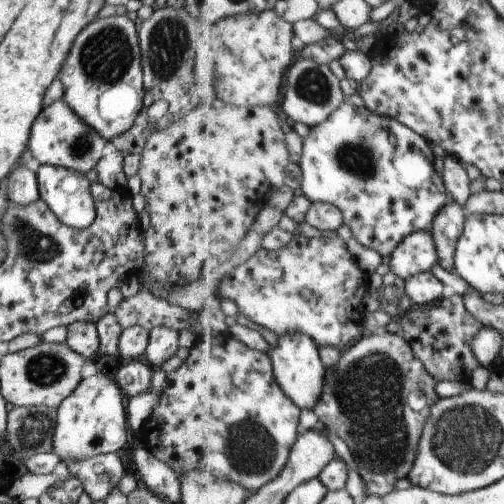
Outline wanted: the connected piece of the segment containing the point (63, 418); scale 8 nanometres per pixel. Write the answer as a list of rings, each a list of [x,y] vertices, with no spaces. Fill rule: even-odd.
[[[98,371],[80,381],[72,394],[69,394],[57,408],[56,426],[50,434],[52,454],[62,462],[82,460],[90,456],[116,453],[123,448],[126,437],[126,396],[109,371]]]

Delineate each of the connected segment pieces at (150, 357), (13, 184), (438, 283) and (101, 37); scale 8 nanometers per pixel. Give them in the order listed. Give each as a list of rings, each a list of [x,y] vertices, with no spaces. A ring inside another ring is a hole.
[[[165,326],[149,331],[149,342],[145,353],[146,360],[152,368],[160,368],[174,354],[183,354],[187,338],[179,332],[174,332]]]
[[[18,166],[8,178],[8,199],[12,205],[28,206],[40,200],[36,173],[28,166]]]
[[[432,271],[423,272],[407,280],[405,290],[414,306],[430,306],[432,302],[443,298],[444,282],[436,278],[436,274]]]
[[[114,15],[88,24],[88,28],[84,28],[80,36],[76,36],[58,78],[62,80],[64,87],[64,102],[72,108],[72,112],[75,112],[80,120],[83,120],[90,128],[95,128],[109,146],[116,136],[130,130],[138,113],[144,109],[143,98],[145,97],[141,48],[133,16]]]

